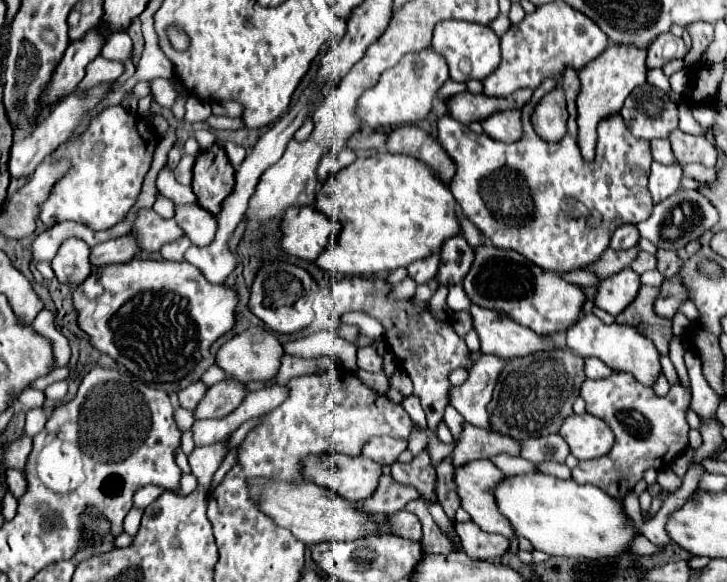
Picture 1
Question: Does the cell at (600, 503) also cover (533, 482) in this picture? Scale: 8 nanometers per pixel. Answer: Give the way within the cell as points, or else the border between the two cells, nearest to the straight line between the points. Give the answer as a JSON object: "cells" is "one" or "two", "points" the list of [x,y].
{"cells":"one","points":[[590,503]]}

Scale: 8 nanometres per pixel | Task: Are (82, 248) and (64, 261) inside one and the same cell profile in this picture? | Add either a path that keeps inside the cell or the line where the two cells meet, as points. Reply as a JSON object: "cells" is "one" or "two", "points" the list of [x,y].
{"cells":"one","points":[[68,248]]}

